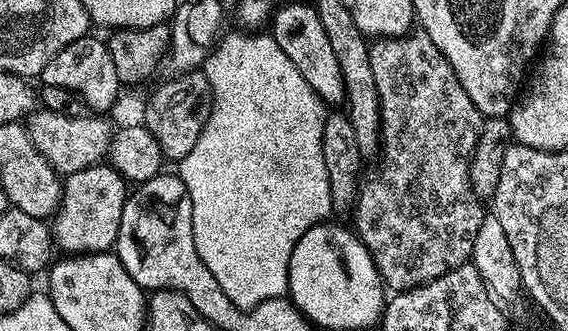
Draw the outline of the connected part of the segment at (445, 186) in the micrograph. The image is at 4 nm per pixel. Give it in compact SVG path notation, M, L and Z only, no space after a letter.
M413 30L403 36L374 39L369 46L369 57L381 99L383 157L389 165L378 180L360 185L351 215L357 219L355 231L371 254L384 287L396 294L431 283L473 255L475 234L479 234L479 226L483 226L487 214L486 209L481 209L482 201L471 198L469 187L469 163L483 117L475 102L467 98L467 90L463 90L449 60L427 33Z

